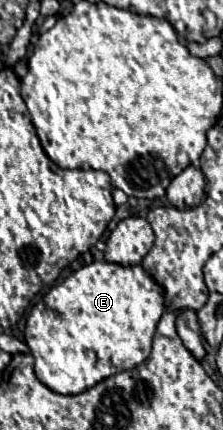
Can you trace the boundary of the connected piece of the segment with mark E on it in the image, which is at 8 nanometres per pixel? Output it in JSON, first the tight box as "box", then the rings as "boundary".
{"box":[24,262,162,394],"boundary":[[[92,262],[82,266],[64,282],[54,284],[48,294],[34,304],[26,318],[24,340],[34,356],[34,372],[38,380],[58,394],[80,394],[112,374],[136,368],[152,350],[152,336],[162,312],[162,288],[142,266],[120,266],[112,262]]]}

